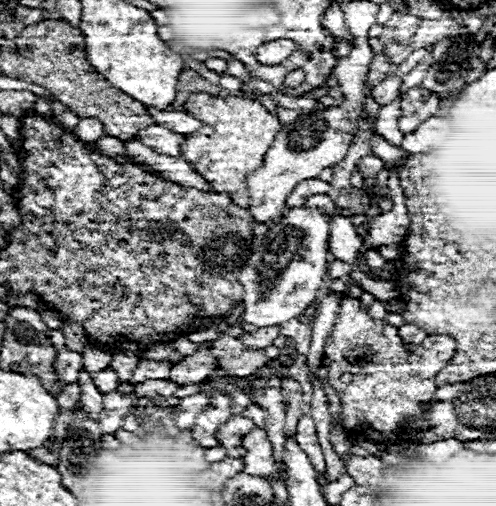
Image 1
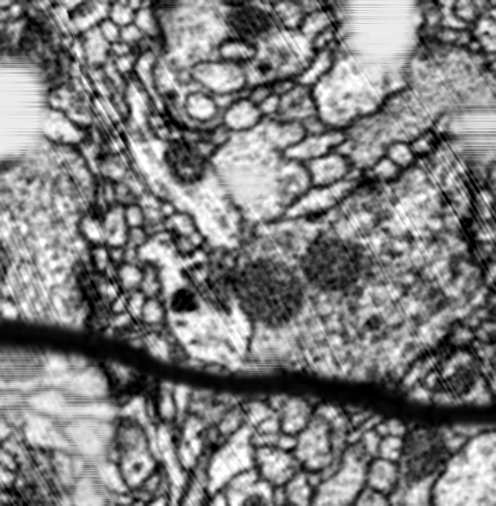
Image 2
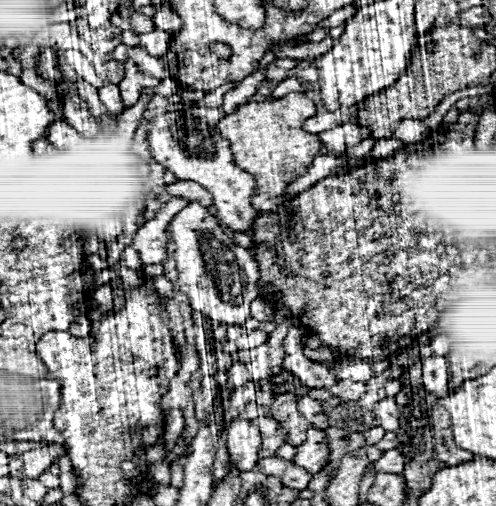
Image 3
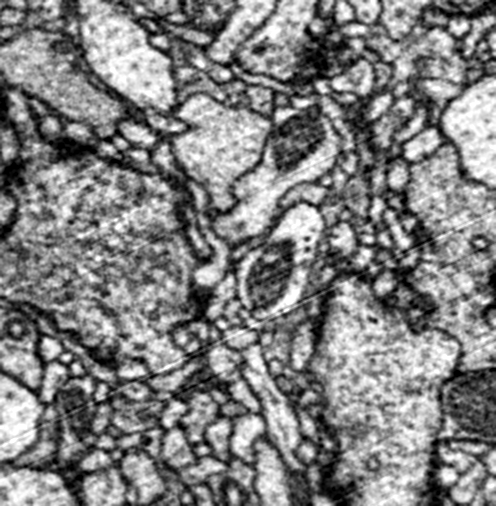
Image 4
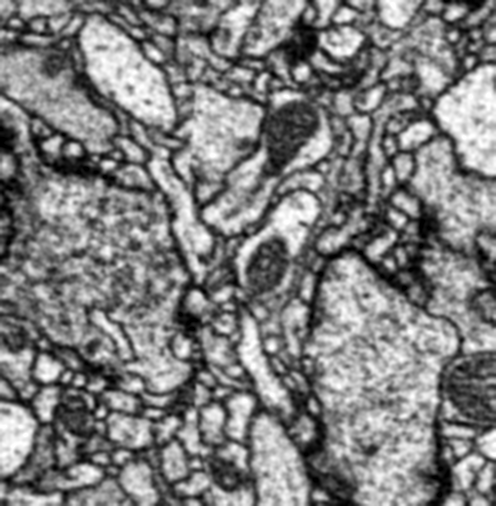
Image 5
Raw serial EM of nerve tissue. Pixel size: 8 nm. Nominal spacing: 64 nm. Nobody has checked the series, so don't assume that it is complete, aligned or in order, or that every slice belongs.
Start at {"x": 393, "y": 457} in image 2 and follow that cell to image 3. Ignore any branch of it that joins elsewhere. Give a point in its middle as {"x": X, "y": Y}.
{"x": 393, "y": 461}

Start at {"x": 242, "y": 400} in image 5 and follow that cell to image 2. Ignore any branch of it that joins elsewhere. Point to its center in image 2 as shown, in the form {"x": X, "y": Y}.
{"x": 236, "y": 455}

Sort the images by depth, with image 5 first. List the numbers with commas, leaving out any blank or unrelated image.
5, 4, 3, 1, 2

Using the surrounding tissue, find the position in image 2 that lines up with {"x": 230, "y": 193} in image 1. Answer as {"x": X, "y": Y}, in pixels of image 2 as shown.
{"x": 264, "y": 225}

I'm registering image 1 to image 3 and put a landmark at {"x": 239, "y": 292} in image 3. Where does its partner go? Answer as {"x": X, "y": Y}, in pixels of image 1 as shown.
{"x": 256, "y": 292}

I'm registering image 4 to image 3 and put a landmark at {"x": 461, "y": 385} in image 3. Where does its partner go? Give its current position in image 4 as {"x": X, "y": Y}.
{"x": 34, "y": 385}

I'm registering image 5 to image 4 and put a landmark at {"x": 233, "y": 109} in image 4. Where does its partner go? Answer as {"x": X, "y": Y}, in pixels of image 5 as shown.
{"x": 231, "y": 94}

